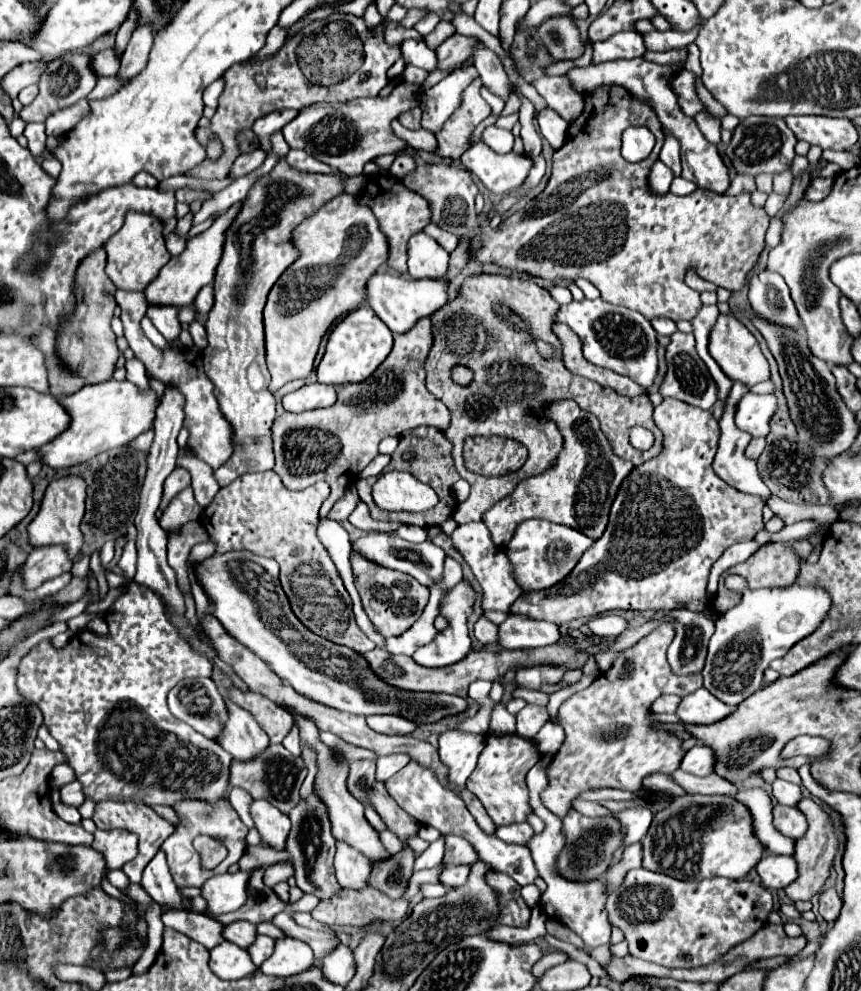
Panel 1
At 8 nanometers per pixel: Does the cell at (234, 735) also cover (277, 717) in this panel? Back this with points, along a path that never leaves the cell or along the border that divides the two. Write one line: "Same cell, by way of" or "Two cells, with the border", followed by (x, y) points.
Two cells, with the border (226, 699), (234, 703), (235, 706), (245, 709), (245, 712), (250, 713), (251, 718), (254, 718), (258, 725), (267, 733), (271, 744)

